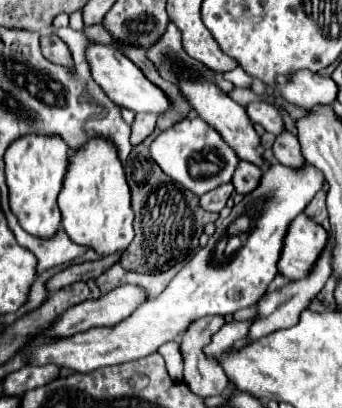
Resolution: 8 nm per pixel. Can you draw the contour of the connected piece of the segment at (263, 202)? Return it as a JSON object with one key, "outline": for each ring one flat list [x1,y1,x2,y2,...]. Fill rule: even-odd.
{"outline":[[272,164,268,170,264,170,260,186,244,196,242,202,232,208,226,220,216,224,216,232,210,236,208,244,194,254,194,258,172,278,162,294,144,302,132,316,116,326,92,328,70,338,62,338,54,344,26,346,30,364,56,364,60,368,92,372,102,366,132,362,136,358,154,354,162,344,176,340,202,316,232,316,242,308,254,306,260,296,266,294,268,284,278,274,276,264,290,222,310,204,322,184,322,172,308,164,304,164,300,170],[238,218,244,218,244,228,238,230,238,248,230,252,226,246,234,238,232,226]]}

